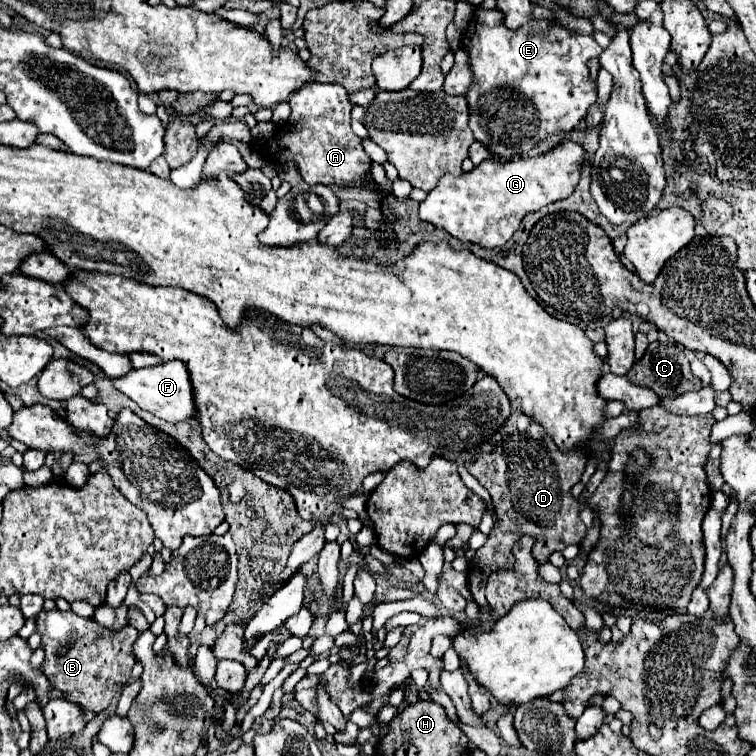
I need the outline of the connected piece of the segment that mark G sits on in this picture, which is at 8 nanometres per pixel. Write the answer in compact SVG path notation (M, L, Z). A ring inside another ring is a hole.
M563 142L537 158L521 156L505 164L489 158L467 174L443 174L437 186L419 204L419 218L443 228L461 242L475 242L483 248L503 246L527 214L537 212L551 202L563 200L573 192L579 182L581 156L583 148L579 144Z

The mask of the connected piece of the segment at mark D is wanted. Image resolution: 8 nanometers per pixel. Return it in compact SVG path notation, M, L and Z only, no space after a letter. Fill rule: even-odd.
M531 422L525 432L511 432L501 446L493 448L493 452L465 462L471 476L475 476L491 494L495 514L499 518L499 524L489 532L487 542L475 552L467 572L469 590L479 606L487 604L485 584L489 574L503 568L503 564L511 564L511 546L523 534L539 536L533 548L533 556L539 560L539 564L549 562L553 552L561 552L569 544L581 544L587 528L579 518L579 502L573 498L571 488L581 480L585 464L587 454L581 448L561 452L553 438L549 438L545 428L541 428L537 422ZM497 554L501 556L501 562L497 562Z

